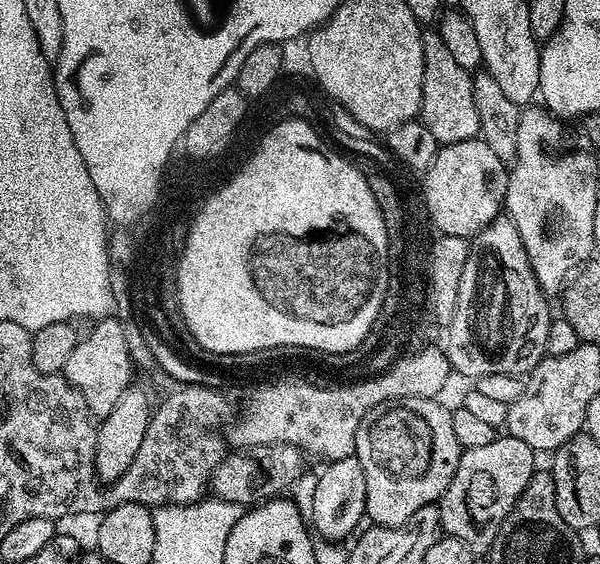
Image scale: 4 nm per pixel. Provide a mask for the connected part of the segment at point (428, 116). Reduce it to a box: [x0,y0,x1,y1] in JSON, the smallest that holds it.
[420,29,480,145]

